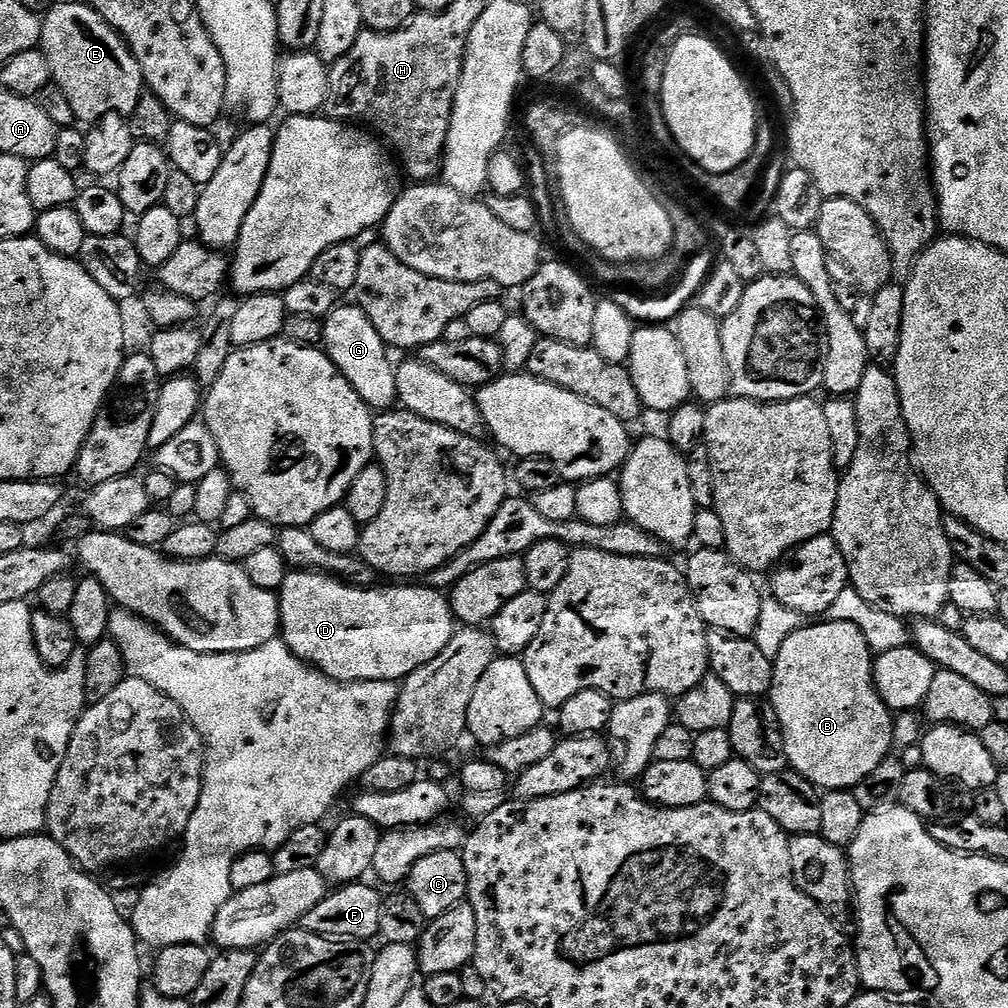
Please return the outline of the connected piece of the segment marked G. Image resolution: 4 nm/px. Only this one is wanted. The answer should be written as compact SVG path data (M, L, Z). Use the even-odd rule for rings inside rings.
M341 303L329 316L324 317L324 339L322 347L338 366L338 370L354 386L354 390L364 399L369 408L373 410L388 410L397 403L396 370L397 365L392 364L390 349L384 343L382 334L374 330L374 322L366 318L366 314L355 303Z

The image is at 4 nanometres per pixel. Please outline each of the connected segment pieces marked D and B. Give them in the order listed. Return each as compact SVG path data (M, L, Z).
M292 570L289 571L288 577L284 580L284 585L279 590L280 598L280 632L284 644L295 654L299 660L305 660L307 664L312 665L322 674L326 674L330 678L334 678L343 684L350 682L386 682L387 680L395 680L402 682L414 670L418 670L418 666L426 666L426 662L430 662L430 658L438 658L438 654L442 654L442 650L452 640L454 631L454 617L452 615L452 605L449 597L443 591L427 586L415 588L415 583L400 582L397 588L380 588L381 586L357 586L347 583L335 576L327 575L323 572L315 570Z
M828 619L809 623L786 638L782 650L778 650L778 658L772 661L774 678L770 703L782 726L782 738L791 771L805 776L821 790L851 790L893 751L893 713L882 702L876 689L872 677L874 654L862 630L848 620Z

